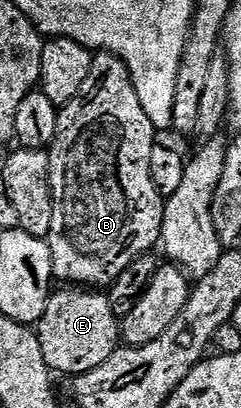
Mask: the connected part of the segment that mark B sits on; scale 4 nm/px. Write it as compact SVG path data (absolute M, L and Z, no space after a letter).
M95 54L82 90L83 94L59 110L56 137L48 148L54 198L48 242L55 280L63 279L66 285L109 285L136 257L153 252L162 238L164 200L156 185L152 185L150 168L156 132L152 121L148 121L148 113L144 113L144 105L140 105L140 97L136 97L136 85L132 85L128 65L120 57Z

